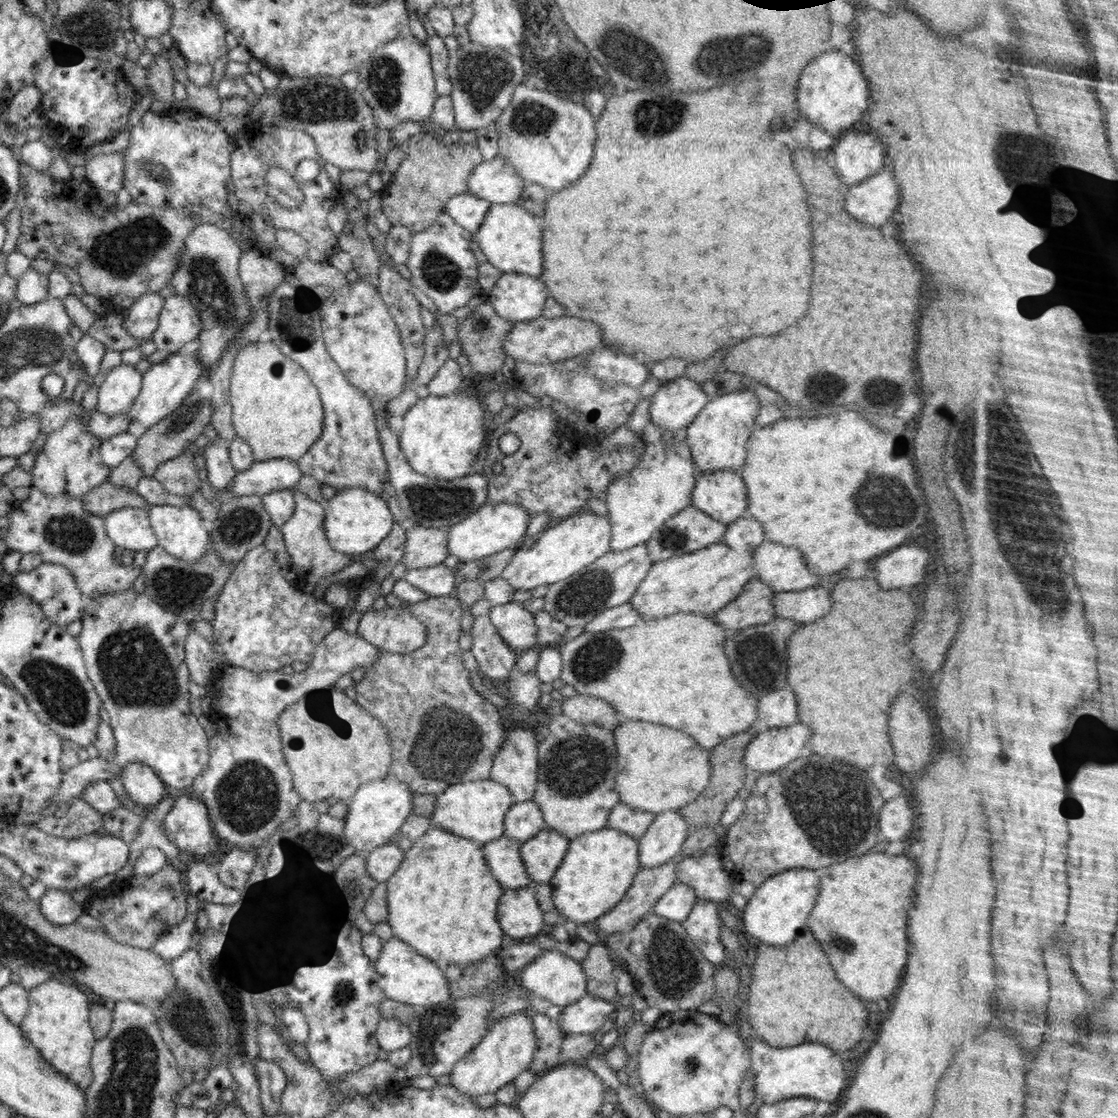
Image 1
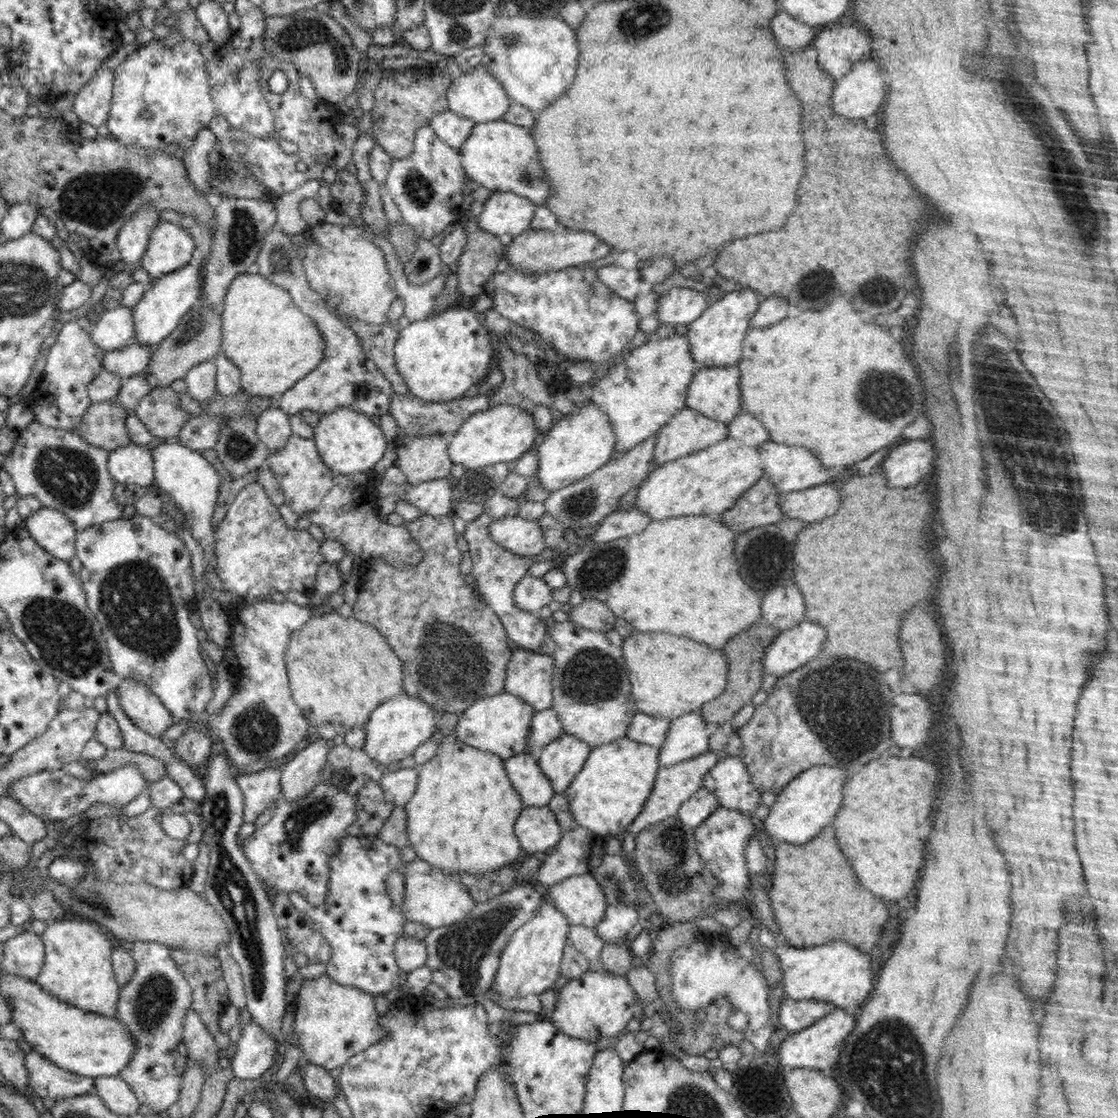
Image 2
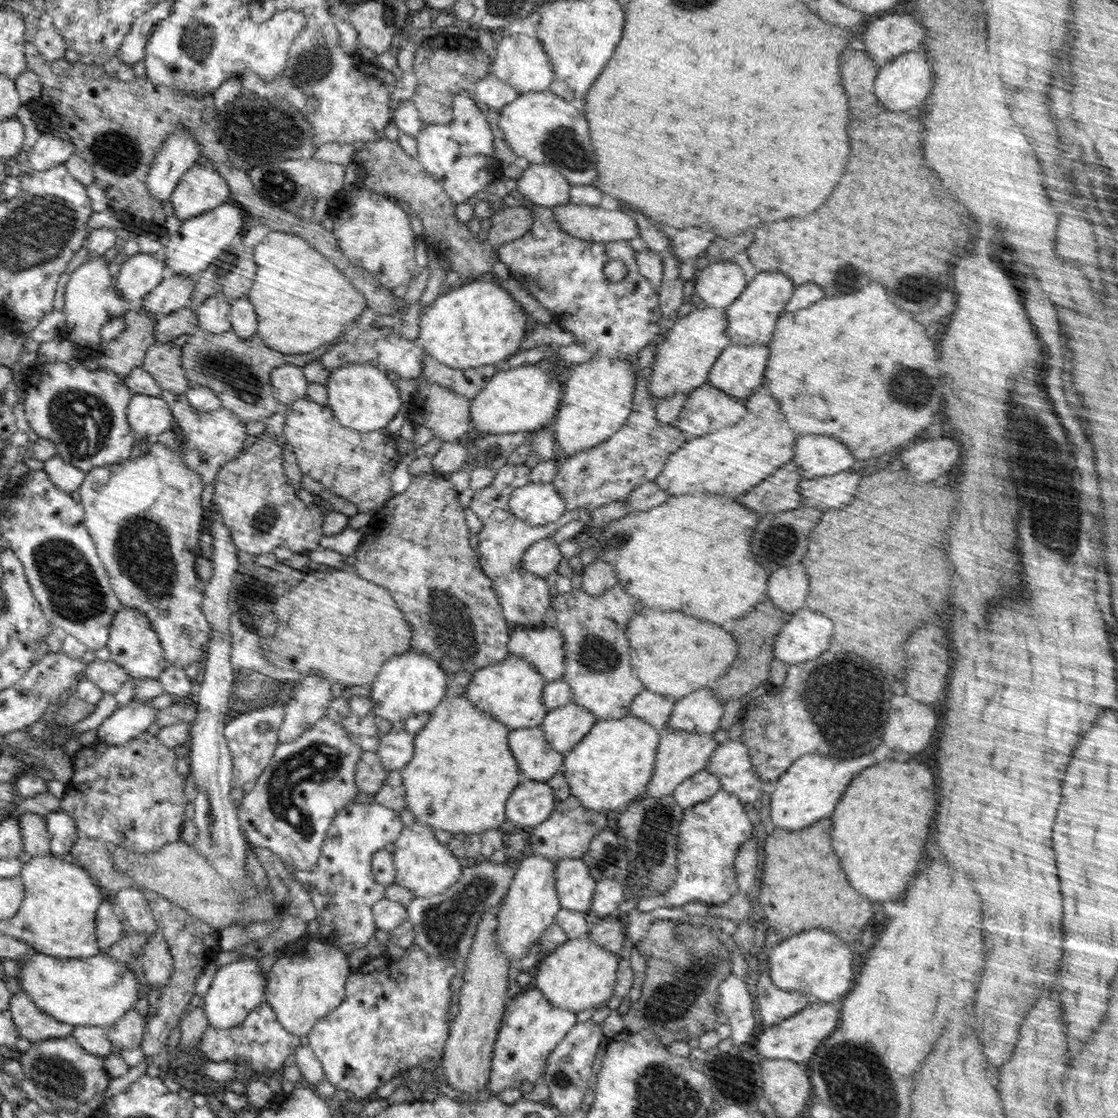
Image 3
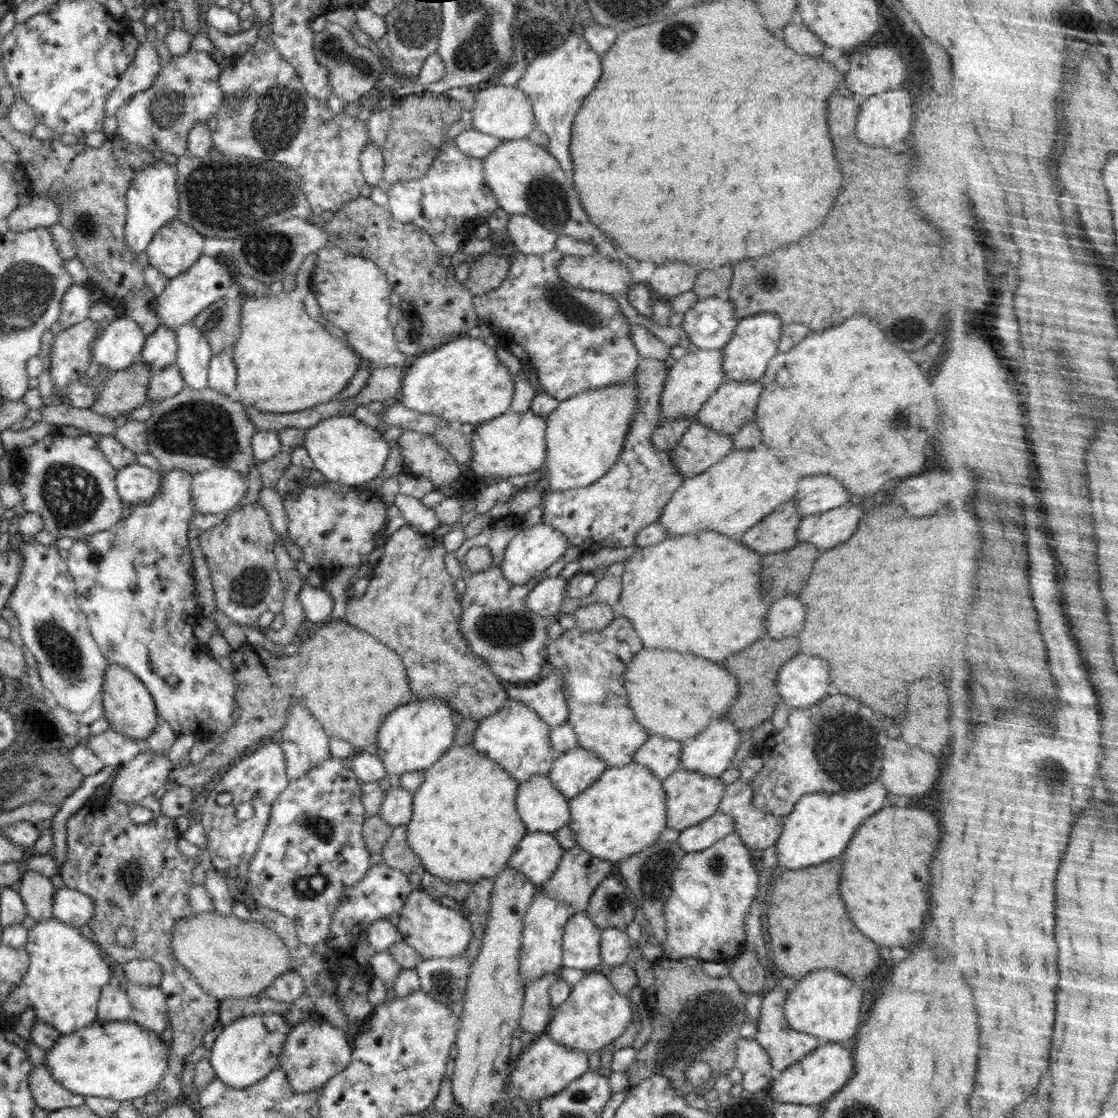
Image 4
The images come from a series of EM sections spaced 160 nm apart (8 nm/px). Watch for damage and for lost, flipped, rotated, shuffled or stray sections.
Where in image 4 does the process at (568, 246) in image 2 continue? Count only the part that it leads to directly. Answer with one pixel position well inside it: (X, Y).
(598, 274)

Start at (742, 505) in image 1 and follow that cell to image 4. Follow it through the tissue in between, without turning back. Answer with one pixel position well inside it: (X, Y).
(730, 407)

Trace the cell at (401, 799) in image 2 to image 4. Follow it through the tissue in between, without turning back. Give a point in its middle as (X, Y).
(397, 809)

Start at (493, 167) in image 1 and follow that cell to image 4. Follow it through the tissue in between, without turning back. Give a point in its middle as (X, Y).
(504, 112)

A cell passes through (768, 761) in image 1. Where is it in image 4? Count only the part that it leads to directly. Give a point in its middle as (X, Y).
(803, 682)

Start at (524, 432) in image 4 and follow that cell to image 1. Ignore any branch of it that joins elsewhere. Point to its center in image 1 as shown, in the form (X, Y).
(494, 528)

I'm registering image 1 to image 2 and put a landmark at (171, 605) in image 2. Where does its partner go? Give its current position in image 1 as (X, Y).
(174, 666)

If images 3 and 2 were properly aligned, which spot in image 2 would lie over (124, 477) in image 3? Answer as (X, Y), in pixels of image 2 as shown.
(119, 526)

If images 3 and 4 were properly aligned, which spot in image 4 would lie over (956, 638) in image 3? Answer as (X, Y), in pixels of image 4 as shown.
(944, 680)

